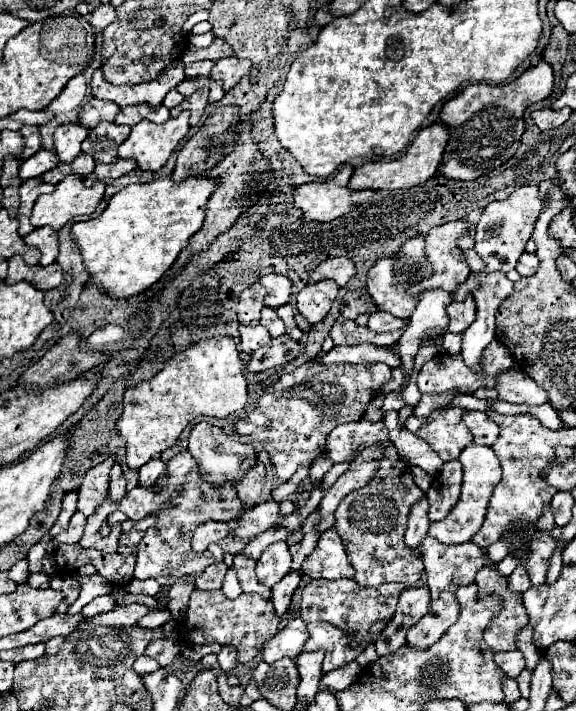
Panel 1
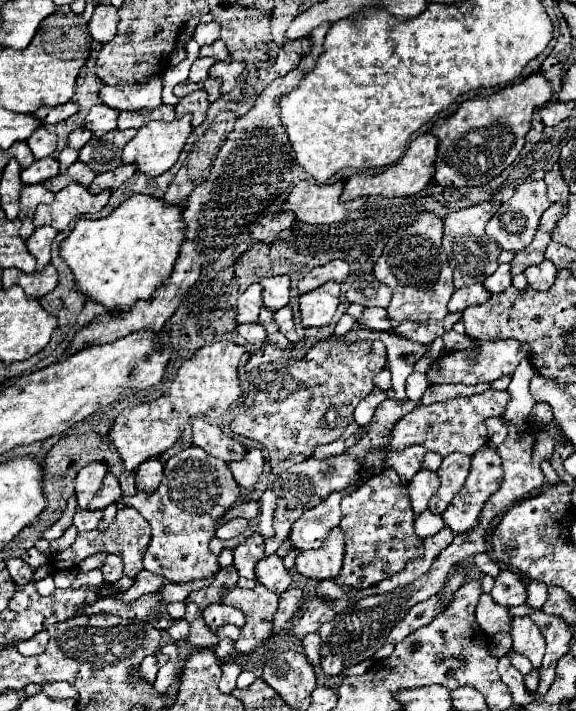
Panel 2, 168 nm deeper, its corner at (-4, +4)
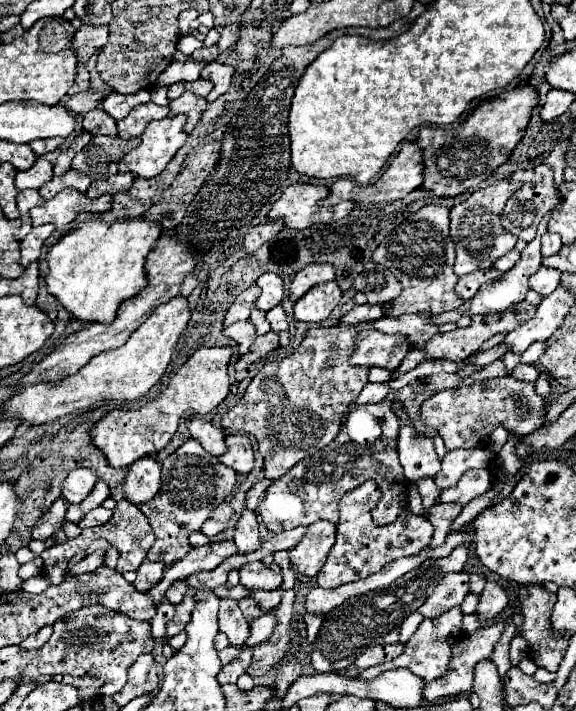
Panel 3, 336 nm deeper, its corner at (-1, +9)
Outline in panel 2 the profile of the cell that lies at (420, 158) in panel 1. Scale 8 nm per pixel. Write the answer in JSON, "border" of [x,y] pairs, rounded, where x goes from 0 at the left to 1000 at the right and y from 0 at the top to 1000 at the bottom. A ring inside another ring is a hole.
{"border":[[[731,188],[724,191],[700,222],[693,222],[682,233],[668,236],[665,242],[658,245],[616,245],[609,248],[602,256],[599,256],[599,264],[595,264],[595,273],[592,273],[592,284],[602,284],[602,281],[616,281],[616,278],[627,278],[627,276],[668,276],[668,278],[703,278],[703,276],[717,276],[724,270],[731,270],[734,264],[741,264],[741,259],[748,256],[752,250],[752,242],[755,242],[755,219],[759,219],[759,200],[755,200],[755,191],[748,188]]]}

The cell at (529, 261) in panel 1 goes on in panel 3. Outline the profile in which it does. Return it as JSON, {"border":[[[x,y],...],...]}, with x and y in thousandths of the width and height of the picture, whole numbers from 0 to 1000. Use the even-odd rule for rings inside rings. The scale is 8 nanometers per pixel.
{"border":[[[938,376],[924,387],[924,392],[917,392],[917,398],[920,398],[920,404],[931,412],[938,412],[941,418],[948,418],[948,415],[955,415],[969,404],[969,398],[972,398],[972,381],[958,378],[958,376]]]}

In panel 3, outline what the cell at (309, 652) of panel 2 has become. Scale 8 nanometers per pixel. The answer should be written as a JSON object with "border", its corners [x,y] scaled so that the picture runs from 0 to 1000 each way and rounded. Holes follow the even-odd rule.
{"border":[[[528,865],[528,871],[531,871],[531,887],[535,887],[535,902],[538,904],[545,904],[545,899],[549,899],[549,890],[552,890],[552,885],[556,885],[556,876],[559,876],[559,868],[556,865]]]}

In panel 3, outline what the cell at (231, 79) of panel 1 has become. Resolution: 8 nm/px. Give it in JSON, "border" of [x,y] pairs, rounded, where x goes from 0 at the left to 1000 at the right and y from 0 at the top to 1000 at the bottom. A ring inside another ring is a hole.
{"border":[[[378,86],[361,89],[351,97],[351,111],[365,111],[372,117],[372,125],[361,131],[358,142],[372,142],[385,131],[392,131],[396,122],[399,122],[403,108],[406,108],[406,94],[403,91],[389,91],[389,89],[378,89]]]}

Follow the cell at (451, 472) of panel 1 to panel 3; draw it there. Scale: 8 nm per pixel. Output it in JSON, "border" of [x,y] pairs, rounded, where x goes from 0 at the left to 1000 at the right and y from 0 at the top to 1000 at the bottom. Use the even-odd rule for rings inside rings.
{"border":[[[788,632],[778,634],[767,646],[767,660],[753,671],[764,691],[781,688],[795,679],[795,674],[819,657],[847,657],[858,646],[854,632]]]}

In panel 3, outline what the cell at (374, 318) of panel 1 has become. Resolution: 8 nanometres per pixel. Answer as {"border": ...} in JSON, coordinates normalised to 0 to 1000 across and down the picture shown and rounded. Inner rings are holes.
{"border":[[[632,426],[632,429],[615,429],[615,435],[608,435],[594,449],[590,454],[594,457],[622,457],[628,451],[649,451],[649,449],[660,449],[667,446],[667,437],[660,429],[642,429],[642,426]]]}

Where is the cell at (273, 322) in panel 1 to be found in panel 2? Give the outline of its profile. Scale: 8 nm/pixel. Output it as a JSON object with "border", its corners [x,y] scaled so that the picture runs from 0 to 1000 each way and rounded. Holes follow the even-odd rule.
{"border":[[[453,433],[450,456],[464,464],[464,470],[474,470],[474,467],[481,467],[481,464],[484,464],[484,459],[481,459],[481,456],[477,456],[477,450],[474,450],[474,439],[470,439],[470,436],[464,436],[464,433]]]}

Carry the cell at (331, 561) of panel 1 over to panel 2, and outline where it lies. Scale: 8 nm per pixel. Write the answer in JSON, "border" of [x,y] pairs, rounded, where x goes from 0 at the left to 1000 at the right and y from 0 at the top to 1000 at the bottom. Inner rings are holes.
{"border":[[[578,743],[557,771],[530,774],[512,785],[512,799],[519,807],[543,816],[582,813],[595,793],[595,776],[595,751],[589,743]]]}

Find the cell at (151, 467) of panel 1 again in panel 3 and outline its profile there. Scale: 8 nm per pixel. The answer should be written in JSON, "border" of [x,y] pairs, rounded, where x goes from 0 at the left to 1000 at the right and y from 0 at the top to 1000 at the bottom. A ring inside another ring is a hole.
{"border":[[[247,643],[229,651],[212,688],[215,699],[233,710],[260,705],[278,691],[278,651],[264,643]]]}

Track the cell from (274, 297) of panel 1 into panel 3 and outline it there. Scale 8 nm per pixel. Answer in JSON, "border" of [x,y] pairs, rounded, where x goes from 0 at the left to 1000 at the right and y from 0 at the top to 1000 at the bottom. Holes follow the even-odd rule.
{"border":[[[458,384],[448,395],[448,404],[455,406],[451,418],[444,421],[444,432],[451,437],[469,437],[472,432],[479,432],[490,423],[490,406],[493,406],[493,395],[476,387],[476,384]]]}

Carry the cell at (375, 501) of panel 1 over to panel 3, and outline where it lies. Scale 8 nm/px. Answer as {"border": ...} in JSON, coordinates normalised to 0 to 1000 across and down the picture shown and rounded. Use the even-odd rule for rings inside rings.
{"border":[[[635,677],[625,685],[604,691],[590,702],[590,733],[583,764],[569,778],[569,789],[552,806],[552,823],[563,828],[583,828],[597,820],[611,820],[618,814],[635,814],[646,806],[656,806],[670,792],[691,783],[719,781],[733,775],[750,755],[750,738],[740,727],[715,724],[708,716],[694,719],[691,730],[674,738],[653,738],[646,733],[642,719],[660,705],[660,685],[649,677]]]}

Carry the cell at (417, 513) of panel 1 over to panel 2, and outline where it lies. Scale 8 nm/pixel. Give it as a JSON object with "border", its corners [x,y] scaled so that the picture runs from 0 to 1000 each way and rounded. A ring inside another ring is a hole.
{"border":[[[731,658],[720,667],[720,672],[714,675],[714,681],[707,684],[710,700],[714,700],[714,712],[717,712],[720,723],[741,717],[745,700],[759,692],[759,686],[762,686],[762,669],[759,669],[759,664]]]}

